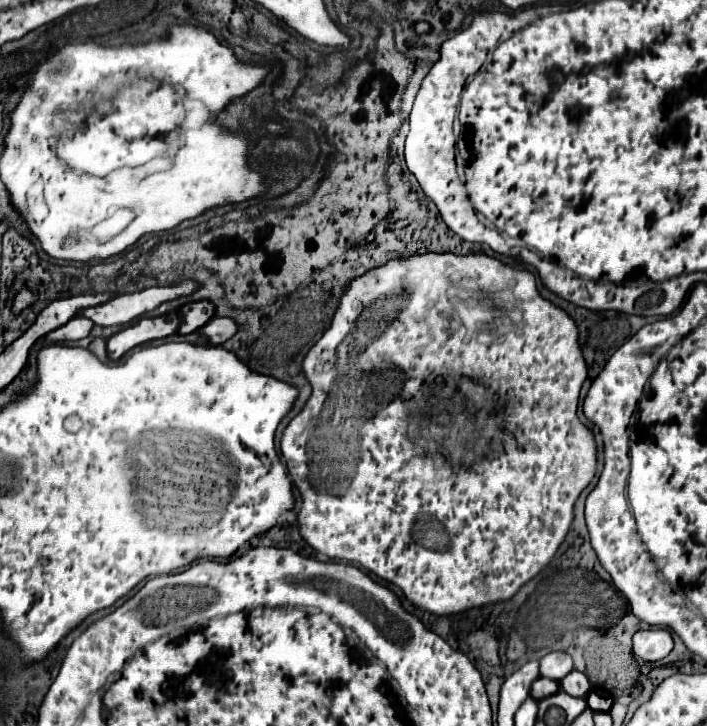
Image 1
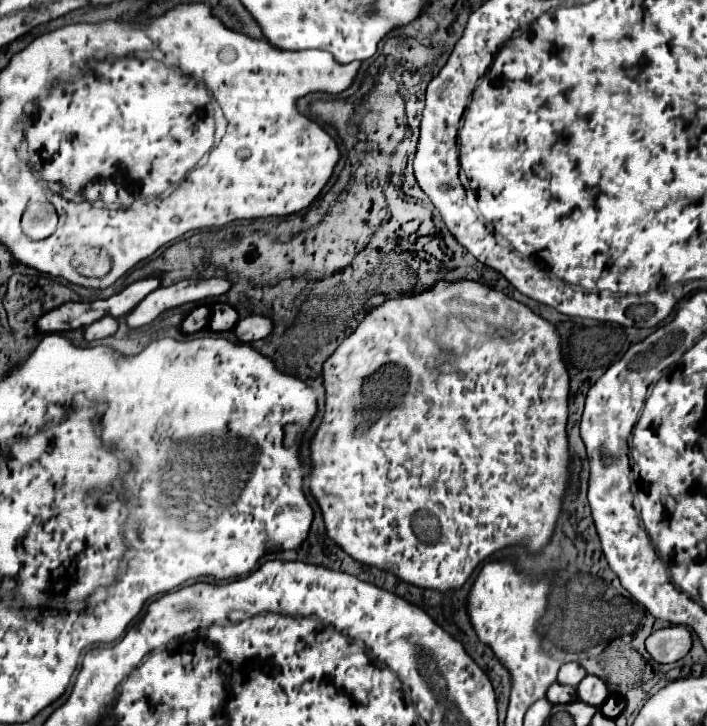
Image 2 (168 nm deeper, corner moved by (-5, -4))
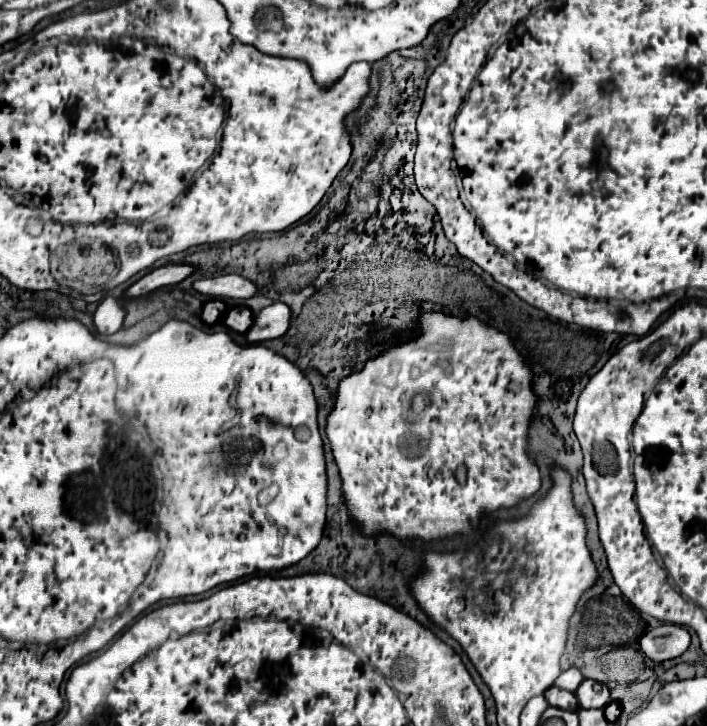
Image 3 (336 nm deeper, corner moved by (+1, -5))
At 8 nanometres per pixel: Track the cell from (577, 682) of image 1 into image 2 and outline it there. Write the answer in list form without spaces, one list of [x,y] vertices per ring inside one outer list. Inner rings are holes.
[[[586,675],[580,685],[576,687],[578,691],[578,699],[592,705],[592,707],[600,707],[604,703],[604,699],[608,697],[608,689],[604,685],[604,681],[596,675]]]

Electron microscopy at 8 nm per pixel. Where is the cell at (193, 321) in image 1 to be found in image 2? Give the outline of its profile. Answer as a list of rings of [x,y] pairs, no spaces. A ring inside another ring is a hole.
[[[214,303],[210,307],[208,325],[210,325],[212,331],[228,331],[236,325],[236,321],[238,321],[238,313],[228,303]]]

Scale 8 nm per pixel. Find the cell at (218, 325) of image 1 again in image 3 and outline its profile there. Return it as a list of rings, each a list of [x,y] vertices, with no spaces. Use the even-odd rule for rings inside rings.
[[[274,302],[266,306],[262,312],[256,314],[250,332],[246,334],[248,342],[264,342],[270,338],[284,336],[284,332],[290,326],[290,316],[292,316],[292,310],[290,306],[286,308],[284,302]]]

